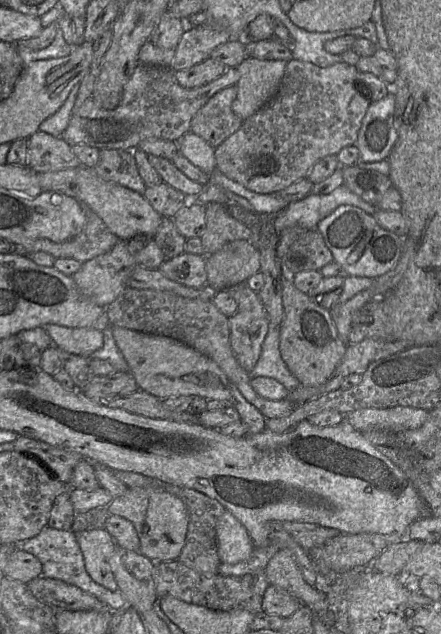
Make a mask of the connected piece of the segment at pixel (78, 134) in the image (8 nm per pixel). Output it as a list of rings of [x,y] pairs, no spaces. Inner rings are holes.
[[[138,64],[125,84],[119,105],[113,110],[100,107],[93,97],[69,120],[62,134],[71,145],[81,144],[98,149],[134,150],[146,139],[177,141],[190,131],[190,123],[197,111],[220,90],[236,85],[240,75],[236,67],[228,68],[219,78],[196,88],[184,88],[176,80],[171,68]]]

